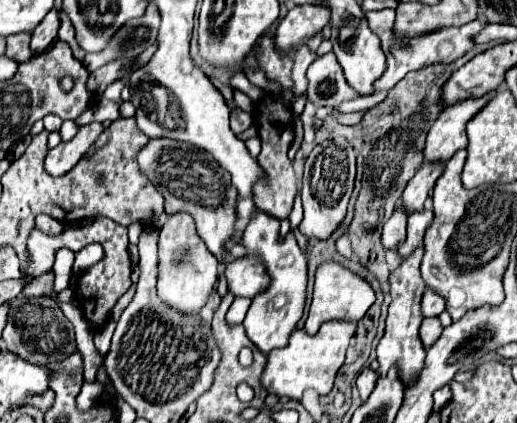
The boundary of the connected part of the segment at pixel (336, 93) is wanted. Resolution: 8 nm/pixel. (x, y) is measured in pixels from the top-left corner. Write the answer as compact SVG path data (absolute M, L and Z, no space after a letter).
M333 52L319 56L315 60L315 64L309 66L309 70L307 70L307 100L309 102L313 102L315 106L333 108L333 106L337 106L345 100L353 100L353 98L357 98L357 94L355 94L355 90L351 90L347 86L347 80L343 78L343 70L339 70L339 62Z

